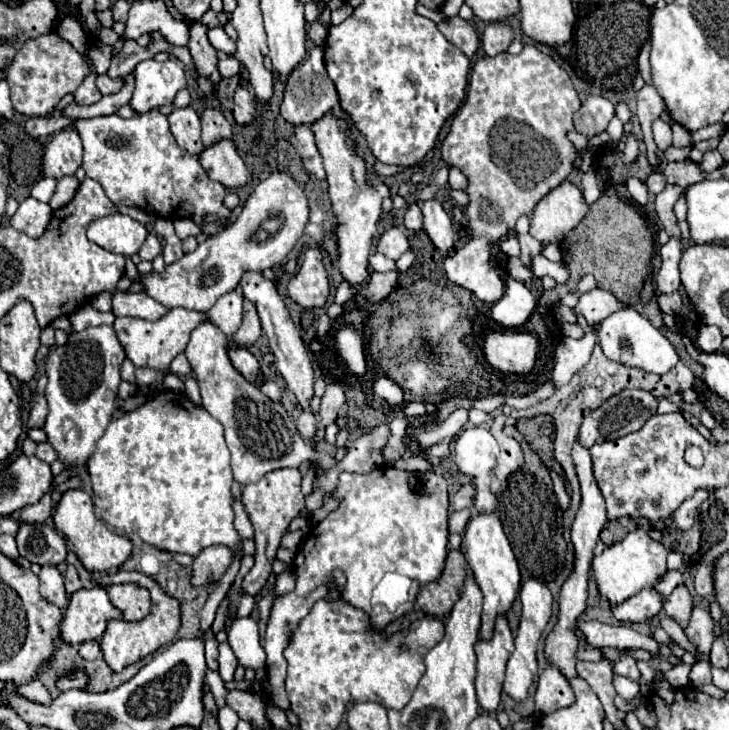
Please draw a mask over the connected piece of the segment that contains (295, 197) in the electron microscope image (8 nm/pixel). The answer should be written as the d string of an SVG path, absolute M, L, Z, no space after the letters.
M271 172L269 178L259 182L245 202L237 220L227 226L223 232L209 236L195 252L185 254L173 264L165 266L165 272L149 272L139 274L137 266L133 266L131 258L127 262L127 278L135 284L143 286L143 292L157 300L167 308L187 308L207 312L217 298L233 292L243 274L247 272L263 272L265 268L273 268L287 258L303 228L309 220L309 206L303 190L295 184L289 172Z

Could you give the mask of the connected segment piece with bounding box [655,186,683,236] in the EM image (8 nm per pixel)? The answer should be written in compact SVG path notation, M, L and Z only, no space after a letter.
M671 186L671 192L667 194L657 194L655 196L655 212L665 228L665 232L669 236L679 236L679 226L677 226L677 220L675 220L675 214L673 214L673 206L675 202L681 198L683 194L683 188L679 186Z

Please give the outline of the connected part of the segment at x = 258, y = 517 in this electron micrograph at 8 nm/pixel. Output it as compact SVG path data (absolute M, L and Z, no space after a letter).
M291 468L269 472L259 482L247 484L243 488L241 496L243 496L243 504L249 512L251 524L255 528L255 548L257 550L255 550L255 566L245 576L239 594L241 596L245 596L245 594L255 596L261 592L261 588L267 584L267 580L271 576L271 564L273 564L275 552L281 544L281 536L287 532L291 520L297 518L301 514L301 510L305 508L305 496L301 492L301 472L291 470Z

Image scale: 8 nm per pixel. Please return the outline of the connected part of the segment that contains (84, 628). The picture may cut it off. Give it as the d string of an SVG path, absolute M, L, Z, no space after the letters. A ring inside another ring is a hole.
M101 586L77 590L65 610L61 622L61 638L69 644L81 644L103 636L107 622L123 614L109 602L107 590Z

